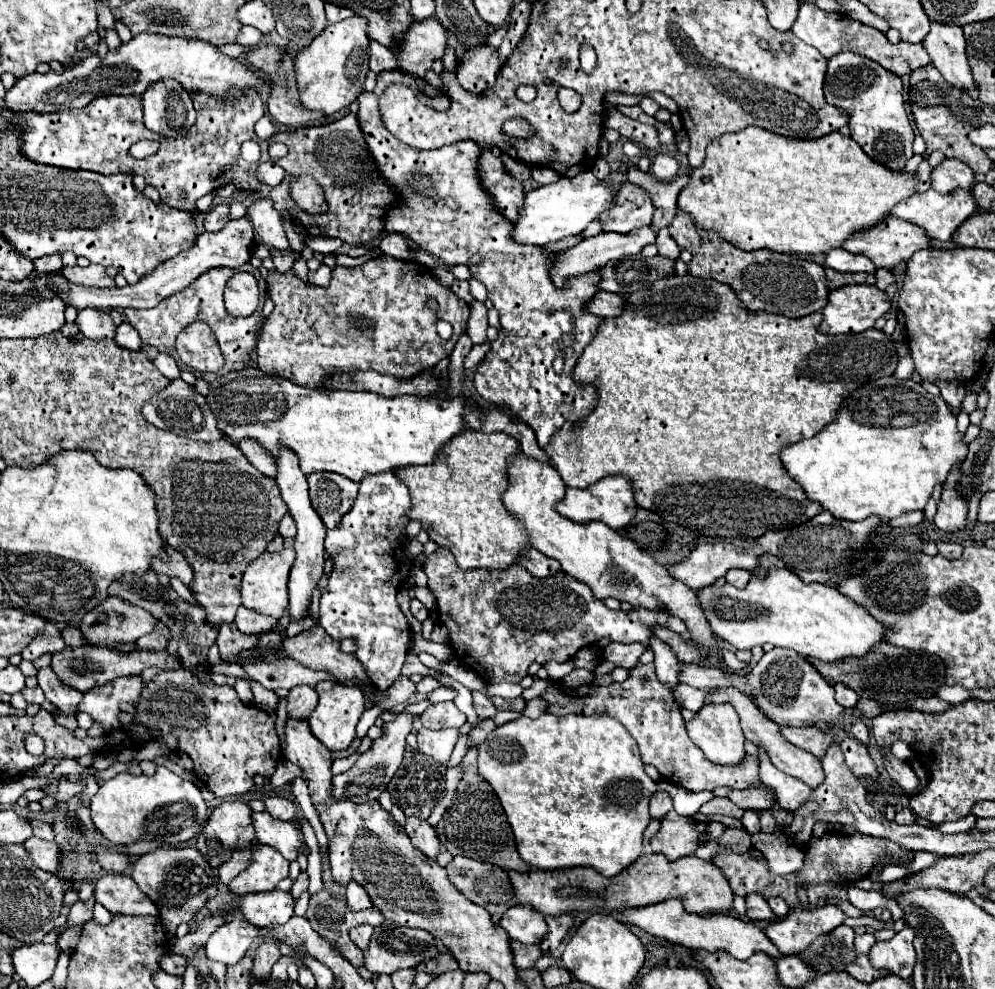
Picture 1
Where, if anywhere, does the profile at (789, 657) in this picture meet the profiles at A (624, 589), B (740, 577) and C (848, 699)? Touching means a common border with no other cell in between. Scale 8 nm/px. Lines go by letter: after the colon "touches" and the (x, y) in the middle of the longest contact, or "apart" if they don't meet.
A: touches (715, 667)
B: apart
C: touches (837, 701)

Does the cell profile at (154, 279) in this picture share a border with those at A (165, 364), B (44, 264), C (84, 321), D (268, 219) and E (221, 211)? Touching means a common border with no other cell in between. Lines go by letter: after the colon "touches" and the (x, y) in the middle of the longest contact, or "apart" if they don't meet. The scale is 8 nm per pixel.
A: apart
B: touches (53, 271)
C: touches (93, 307)
D: touches (251, 224)
E: touches (219, 229)

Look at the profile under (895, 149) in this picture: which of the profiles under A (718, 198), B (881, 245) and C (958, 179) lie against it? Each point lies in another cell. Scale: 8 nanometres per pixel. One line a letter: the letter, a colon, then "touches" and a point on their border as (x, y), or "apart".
A: touches (873, 159)
B: apart
C: apart

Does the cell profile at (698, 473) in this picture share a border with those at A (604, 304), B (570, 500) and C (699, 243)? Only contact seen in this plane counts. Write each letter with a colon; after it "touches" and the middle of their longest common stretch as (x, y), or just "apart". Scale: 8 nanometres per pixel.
A: touches (618, 314)
B: touches (604, 477)
C: touches (747, 307)

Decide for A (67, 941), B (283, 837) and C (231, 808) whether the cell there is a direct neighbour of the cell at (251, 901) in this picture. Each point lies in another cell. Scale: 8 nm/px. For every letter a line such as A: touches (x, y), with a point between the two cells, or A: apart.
A: apart
B: apart
C: apart

